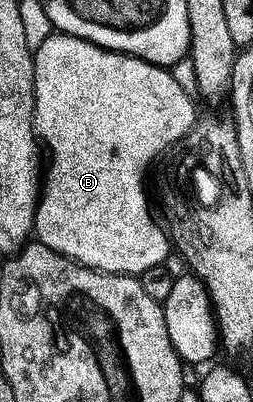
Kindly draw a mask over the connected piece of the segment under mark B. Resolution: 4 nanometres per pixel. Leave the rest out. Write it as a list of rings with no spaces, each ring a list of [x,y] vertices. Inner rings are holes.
[[[53,33],[51,38],[43,47],[34,51],[35,56],[35,132],[47,150],[51,153],[51,167],[46,167],[45,181],[41,186],[41,197],[39,199],[39,210],[35,213],[35,234],[38,241],[44,246],[53,249],[59,255],[73,259],[80,266],[89,267],[91,270],[101,271],[104,274],[123,275],[125,277],[140,277],[146,275],[147,271],[161,265],[171,254],[173,254],[173,244],[169,242],[165,234],[166,229],[153,222],[143,222],[143,218],[135,218],[135,222],[119,222],[119,218],[99,218],[99,214],[127,214],[127,206],[107,206],[107,194],[115,194],[119,186],[127,186],[131,182],[131,174],[123,170],[123,162],[127,162],[127,154],[135,150],[135,146],[147,146],[151,142],[151,154],[155,150],[166,155],[170,151],[170,146],[177,142],[182,143],[187,134],[197,121],[195,106],[191,103],[189,95],[183,91],[183,86],[174,78],[174,73],[168,72],[164,67],[155,66],[152,62],[143,62],[140,58],[133,58],[129,54],[117,54],[113,50],[105,50],[101,46],[93,46],[90,42],[84,42],[82,38],[73,38],[70,34]]]

